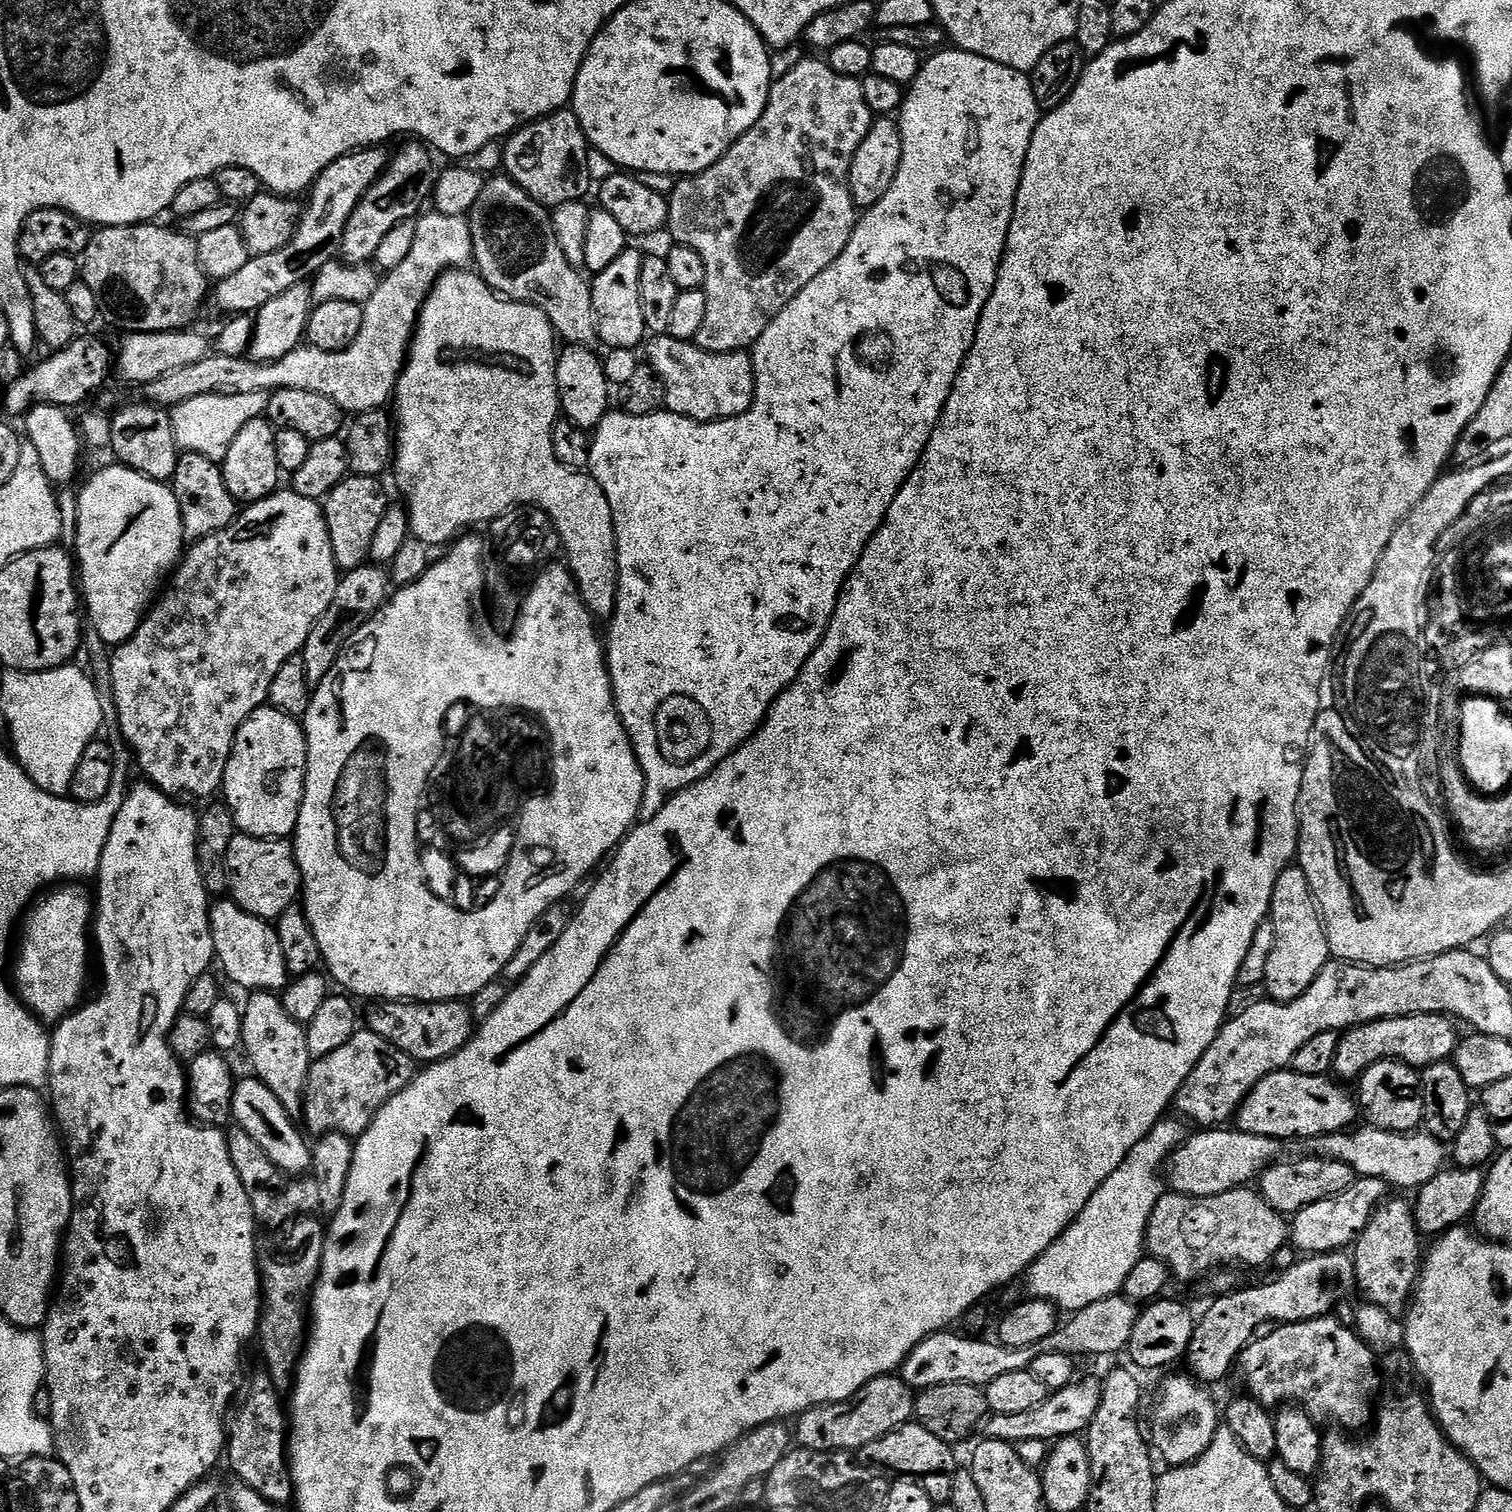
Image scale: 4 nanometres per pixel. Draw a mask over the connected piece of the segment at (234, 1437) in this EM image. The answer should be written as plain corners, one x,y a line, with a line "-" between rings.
260,1370
252,1380
248,1401
241,1406
236,1421
233,1424
231,1421
230,1435
226,1440
226,1462
228,1460
236,1478
277,1506
289,1503
295,1495
288,1463
290,1420
286,1415
285,1401
283,1404
280,1400
283,1400
282,1394
267,1371

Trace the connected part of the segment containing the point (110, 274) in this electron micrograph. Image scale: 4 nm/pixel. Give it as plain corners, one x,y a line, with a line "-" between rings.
160,222
97,227
88,237
88,245
79,257
80,275
94,290
101,309
108,312
128,332
174,332
187,329
196,320
204,300
210,296
208,275
196,257
196,240
183,230
163,228

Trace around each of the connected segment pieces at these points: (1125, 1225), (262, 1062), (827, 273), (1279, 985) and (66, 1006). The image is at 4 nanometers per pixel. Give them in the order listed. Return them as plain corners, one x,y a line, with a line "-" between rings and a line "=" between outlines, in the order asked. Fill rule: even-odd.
1171,1118
1159,1120
1154,1130
1150,1130
1150,1134
1146,1134
1146,1138
1142,1138
1142,1142
1138,1142
1138,1146
1130,1150
1130,1154
1126,1154
1126,1158
1114,1170
1114,1174
1110,1174
1110,1178
1106,1178
1106,1182
1098,1186
1094,1198
1086,1202
1078,1218
1073,1220
1069,1228
1058,1236
1045,1252
1040,1253
1032,1267
1026,1272
1029,1297
1050,1300
1061,1313
1071,1314
1086,1310
1086,1306
1091,1306
1093,1302
1102,1302
1102,1298
1110,1298
1123,1293
1124,1283
1130,1270
1134,1270
1134,1266
1138,1266
1140,1259
1146,1255
1150,1214
1154,1214
1154,1206
1166,1192
1166,1184
1161,1173
1165,1171
1165,1165
1173,1152
1190,1135
1189,1129
1184,1129
1185,1125
1179,1119
1176,1120
1171,1120
=
253,992
242,1004
242,1052
248,1055
252,1063
255,1079
261,1080
270,1088
274,1098
282,1102
285,1110
293,1116
299,1117
304,1111
304,1094
308,1091
308,1075
312,1069
312,1055
306,1046
306,1031
290,1014
286,1014
284,1001
275,992
=
940,50
935,54
929,55
921,63
918,78
914,78
914,82
907,89
904,103
900,106
898,123
900,133
902,134
902,166
898,166
898,178
894,178
894,186
890,186
890,190
886,190
886,198
882,198
882,202
878,202
873,208
867,209
857,219
856,229
852,232
850,242
846,242
846,250
842,250
840,257
826,270
822,270
822,274
818,274
818,278
814,278
814,282
810,282
810,286
803,288
774,317
770,322
770,326
766,326
766,330
762,330
762,338
758,338
758,342
752,345
750,355
752,357
752,365
754,366
754,378
756,379
756,397
752,403
752,408
748,412
743,412
741,416
735,416
729,420
713,420
711,422
691,420
682,414
674,414
667,410
646,414
645,416
626,414
623,410
609,410
602,418
599,426
594,429
594,435
591,437
592,449
590,450
590,462
588,463
587,471
600,483
602,490
606,494
606,502
610,502
610,514
614,518
614,530
616,531
616,577
618,578
616,607
618,610
613,612
610,617
612,625
608,628
608,640
606,636
606,659
608,662
608,673
612,676
612,695
616,698
616,709
622,718
628,737
632,739
632,748
636,751
640,769
644,771
644,801
640,807
640,815
644,820
654,818
654,814
658,814
658,810
662,810
662,806
668,801
672,793
680,792
683,788
688,788
692,784
698,783
702,778
709,776
731,752
738,750
740,745
745,744
760,729
774,701
798,678
802,666
806,666
810,654
814,654
814,650
820,644
820,639
826,634
828,623
832,620
840,592
844,588
844,583
848,581
848,575
855,570
856,563
860,561
860,555
864,552
864,547
870,542
870,538
874,538
874,534
882,526
882,522
886,518
894,498
898,498
898,490
903,486
904,479
914,471
916,464
922,458
922,454
930,442
930,434
946,406
952,383
958,378
960,367
964,365
966,354
972,349
972,342
976,338
976,321
980,319
980,312
986,306
989,298
992,297
992,291
996,285
996,275
1000,269
1000,260
1004,256
1004,247
1006,246
1006,238
1010,230
1010,222
1014,218
1018,186
1022,182
1022,174
1026,166
1026,154
1030,150
1030,142
1034,138
1034,130
1040,121
1042,109
1034,98
1034,90
1032,89
1029,73
1019,72
1010,66
1002,66
998,62
990,62
978,54
970,54
969,52
959,50
951,50
952,52
944,51
-
864,328
884,328
884,332
892,332
892,336
896,336
896,372
892,372
892,380
872,380
872,376
868,376
868,372
864,372
864,368
860,368
860,364
856,364
856,356
852,356
852,340
856,340
856,336
860,336
860,332
864,332
=
1299,866
1285,868
1278,882
1274,882
1270,919
1276,937
1274,950
1270,950
1270,958
1266,962
1264,991
1271,999
1285,1004
1306,994
1314,978
1318,978
1322,966
1326,966
1330,959
1324,918
1316,903
1316,895
1312,893
1310,878
1306,878
=
76,882
53,887
29,907
18,932
18,947
10,972
14,991
33,1016
44,1022
63,1020
68,1013
76,1011
85,999
94,900
89,889
87,892
84,888
87,887

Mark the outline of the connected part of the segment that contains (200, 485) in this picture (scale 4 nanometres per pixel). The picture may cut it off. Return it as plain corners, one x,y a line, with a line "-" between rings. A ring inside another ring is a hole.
181,451
170,487
172,493
178,498
185,541
205,540
210,534
236,521
238,501
232,497
230,490
226,490
224,469
217,461
197,452

